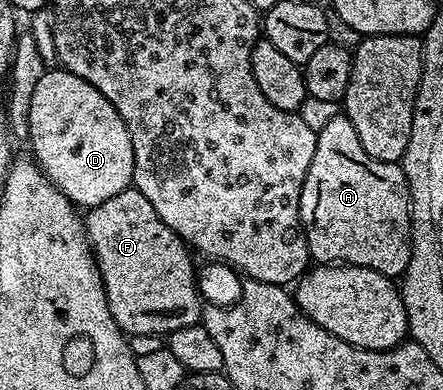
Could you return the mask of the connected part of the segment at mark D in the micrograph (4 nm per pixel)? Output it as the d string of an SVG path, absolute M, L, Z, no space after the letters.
M58 66L46 70L33 91L30 123L30 146L33 159L38 161L42 175L53 182L79 209L89 210L116 198L134 183L134 151L132 138L128 134L128 126L120 118L116 106L96 90L84 78L66 71Z

